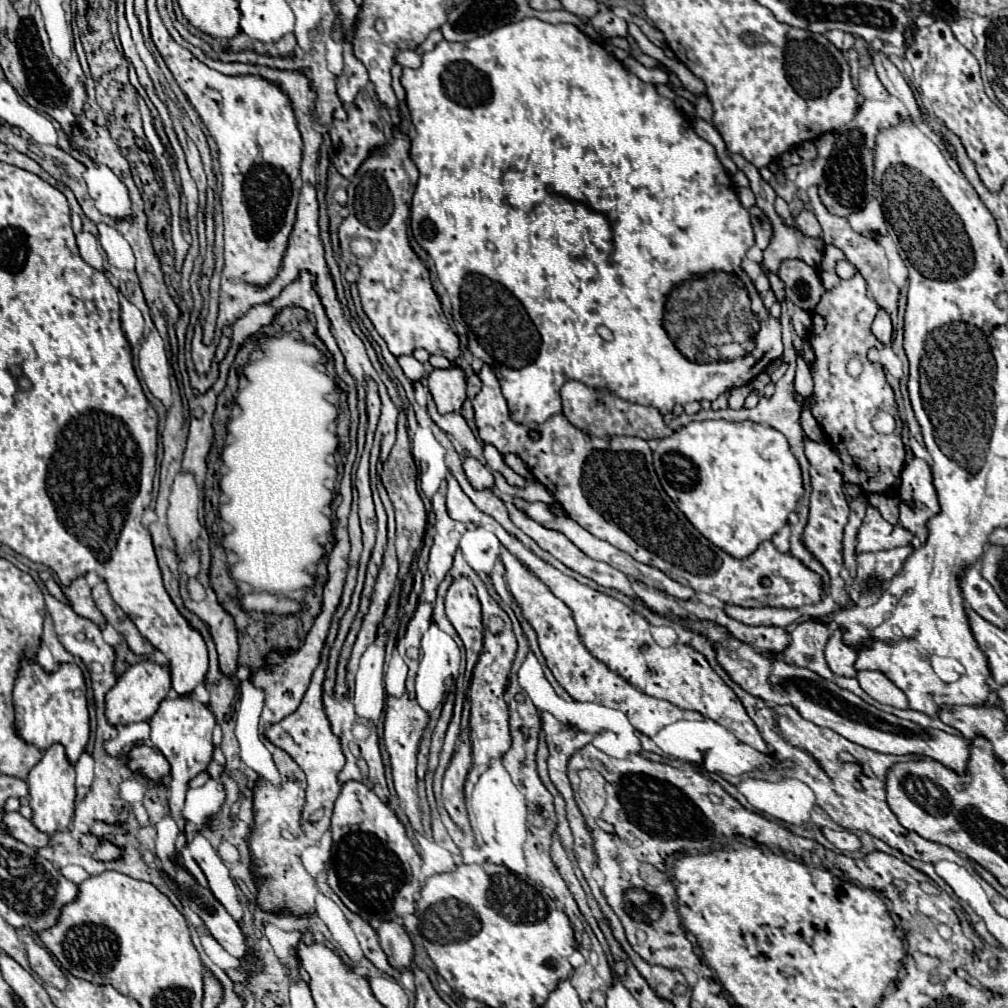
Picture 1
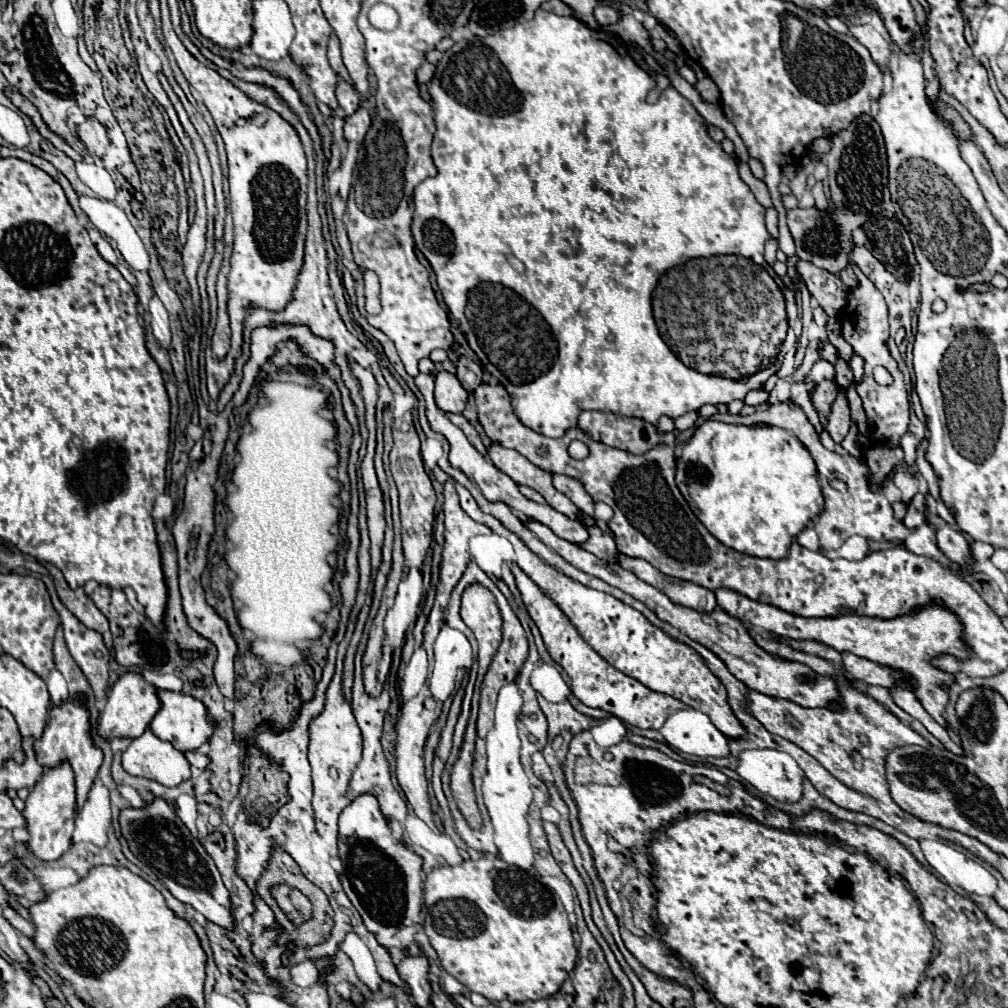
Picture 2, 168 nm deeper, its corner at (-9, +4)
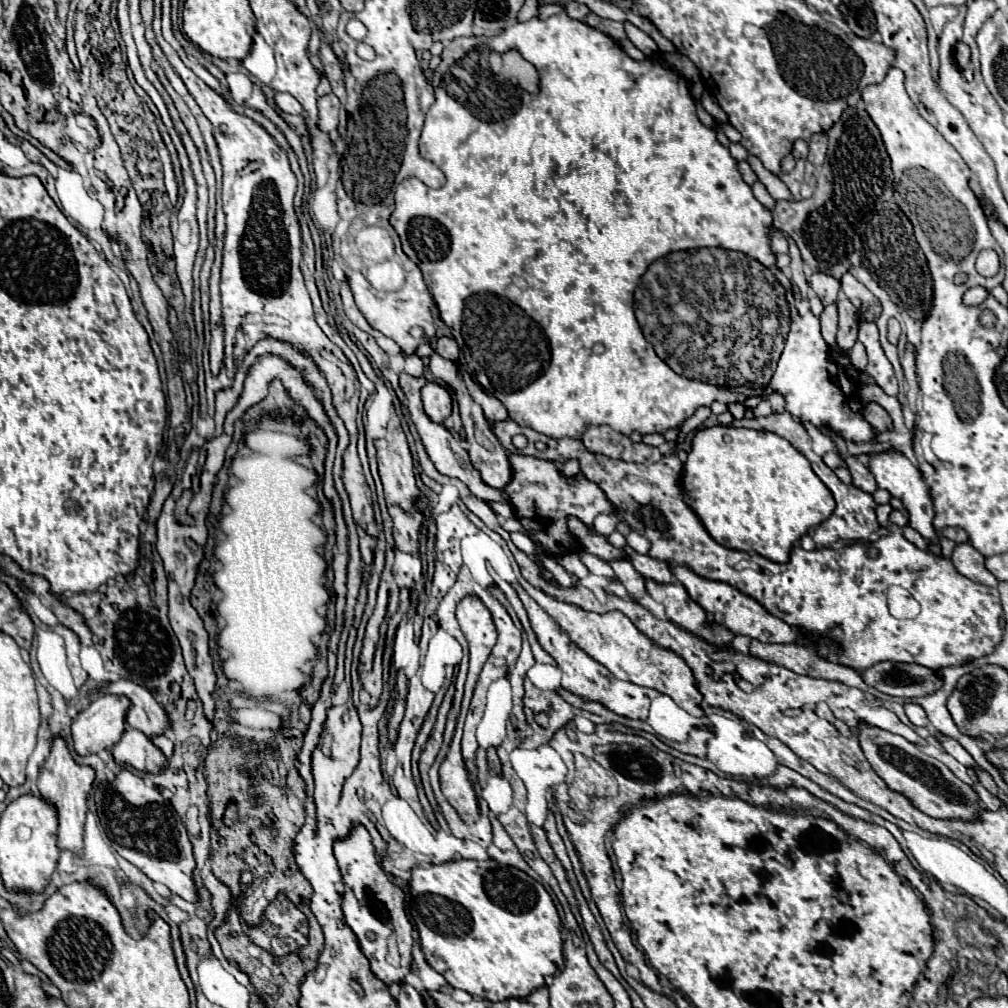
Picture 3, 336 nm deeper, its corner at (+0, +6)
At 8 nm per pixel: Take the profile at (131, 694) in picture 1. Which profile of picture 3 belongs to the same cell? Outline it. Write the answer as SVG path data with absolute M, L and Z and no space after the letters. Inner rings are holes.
M102 696L90 702L72 722L72 742L80 756L98 754L102 748L112 748L124 734L122 714L126 714L126 698Z

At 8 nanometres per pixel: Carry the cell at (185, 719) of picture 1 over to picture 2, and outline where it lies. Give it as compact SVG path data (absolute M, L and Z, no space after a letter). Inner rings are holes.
M161 690L159 692L159 700L161 700L161 710L155 714L155 718L151 720L149 728L151 732L161 738L161 740L169 740L177 750L181 752L191 752L191 750L197 750L201 744L209 742L211 740L211 734L215 730L215 722L207 710L207 706L189 696L189 694L181 694L181 692L167 692L167 690Z

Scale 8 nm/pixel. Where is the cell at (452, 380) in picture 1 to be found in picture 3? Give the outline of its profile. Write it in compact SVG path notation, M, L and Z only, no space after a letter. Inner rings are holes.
M428 382L422 388L422 402L424 402L424 410L432 422L440 424L450 416L452 398L444 386L440 386L436 382Z

